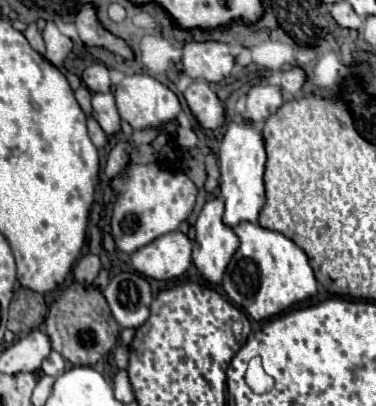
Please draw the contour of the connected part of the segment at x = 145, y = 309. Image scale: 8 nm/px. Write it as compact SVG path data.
M135 271L117 273L109 279L109 285L103 293L115 321L121 327L137 329L147 321L153 297L145 277L137 275Z

